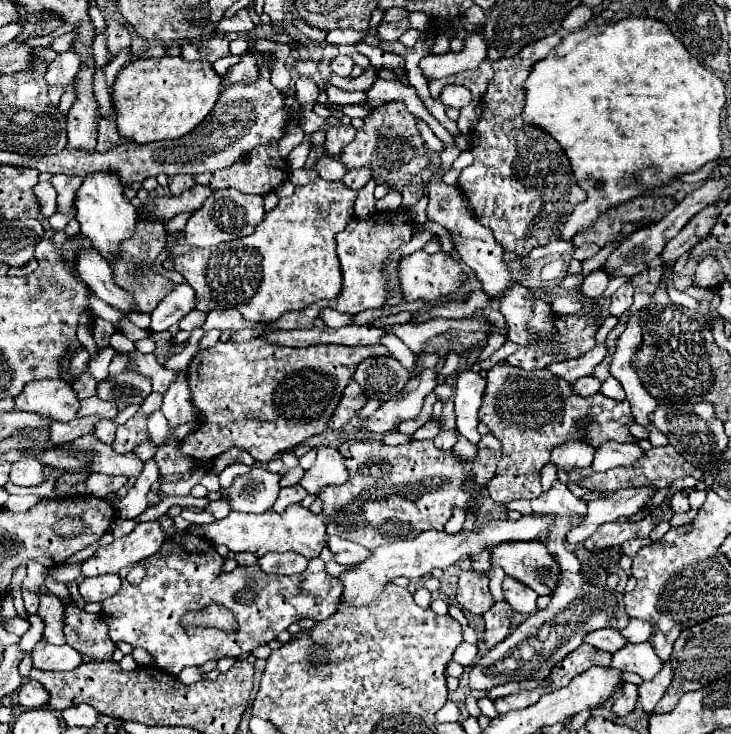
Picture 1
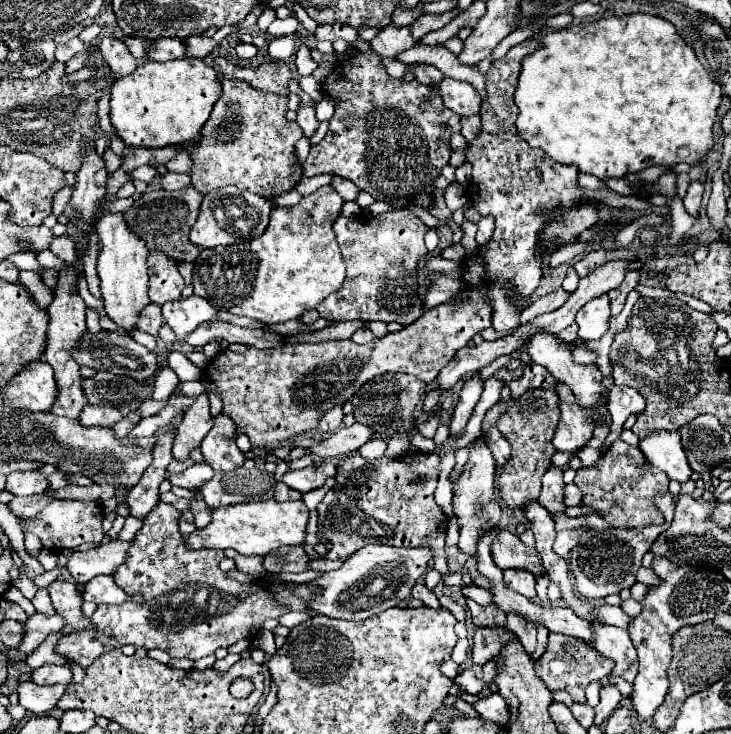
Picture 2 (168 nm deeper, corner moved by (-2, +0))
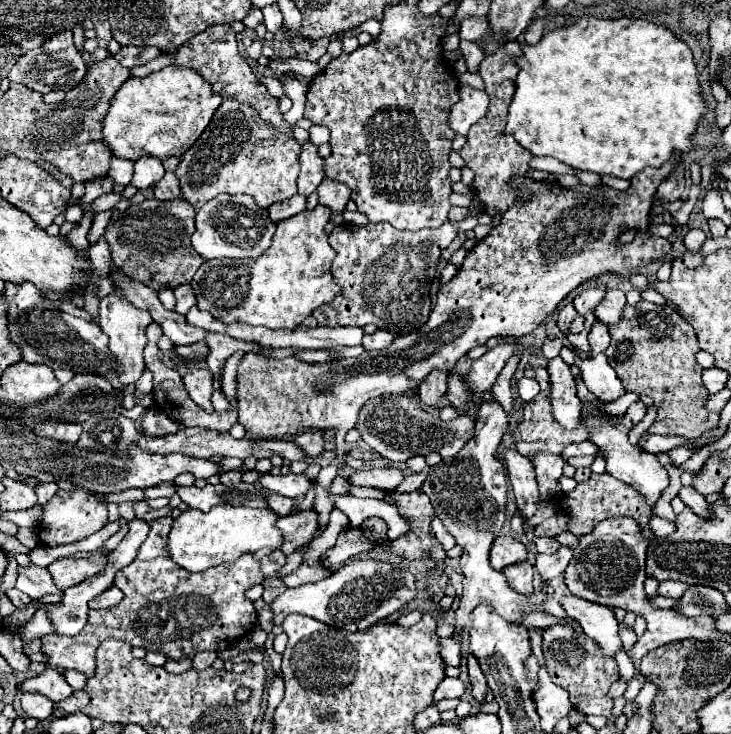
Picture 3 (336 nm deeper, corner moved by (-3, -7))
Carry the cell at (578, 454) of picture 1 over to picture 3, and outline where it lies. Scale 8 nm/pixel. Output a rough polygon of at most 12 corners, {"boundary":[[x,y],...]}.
{"boundary":[[549,360],[552,415],[576,429],[582,415],[570,365]]}

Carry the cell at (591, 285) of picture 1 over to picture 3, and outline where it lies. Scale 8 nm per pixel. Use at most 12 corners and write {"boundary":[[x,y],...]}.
{"boundary":[[594,321],[588,343],[592,355],[610,345],[608,325]]}

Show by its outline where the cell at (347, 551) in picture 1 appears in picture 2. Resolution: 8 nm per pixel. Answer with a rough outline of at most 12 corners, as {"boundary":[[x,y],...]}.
{"boundary":[[309,560],[309,568],[325,573],[339,569],[344,560]]}

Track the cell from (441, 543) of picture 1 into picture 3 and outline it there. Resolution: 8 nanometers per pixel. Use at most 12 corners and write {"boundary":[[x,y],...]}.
{"boundary":[[354,559],[328,579],[286,589],[292,613],[364,631],[416,597],[402,565]]}

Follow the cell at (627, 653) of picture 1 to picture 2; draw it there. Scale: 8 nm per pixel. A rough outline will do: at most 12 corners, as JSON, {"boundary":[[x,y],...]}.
{"boundary":[[591,622],[591,646],[615,662],[621,676],[637,662],[629,632]]}

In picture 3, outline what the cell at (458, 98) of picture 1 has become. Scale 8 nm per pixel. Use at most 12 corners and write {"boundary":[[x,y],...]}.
{"boundary":[[460,87],[448,125],[466,135],[486,115],[488,95]]}

